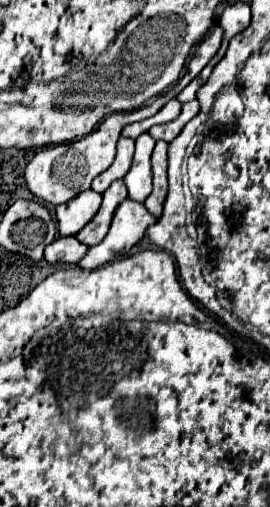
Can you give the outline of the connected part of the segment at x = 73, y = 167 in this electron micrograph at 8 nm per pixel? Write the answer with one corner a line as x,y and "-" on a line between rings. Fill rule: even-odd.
216,25
216,27
212,27
212,29
206,33
206,37
196,45
196,51
194,51
194,55
190,57
188,67
186,67
186,73
180,77
180,81
178,81
174,87
170,87
166,93
158,95
154,101
150,101
150,103
146,103
146,105
142,105
140,109
134,109
134,111
130,111
130,113
112,113
110,117
106,117
106,119
100,123
98,129
94,129
92,133
88,133
88,135
82,137
82,139
76,139
76,141
70,141
70,143
64,143
64,145
56,145
56,147
48,147
48,149
38,151
38,153
30,159
30,163
26,165
26,171
24,171
24,181
26,181
28,191
30,191
34,197
38,197
38,199
42,199
42,201
46,201
46,203
50,203
50,205
62,205
62,203
72,201
72,199
74,199
76,195
80,195
82,191
90,189
92,179
98,177
102,171
106,171
106,169
112,165
114,155
116,155
116,141
118,141
118,137
120,137
120,131
122,131
128,123
136,123
136,121
142,121
142,119
146,119
146,117
156,115
172,97
176,97
176,95
206,67
206,63
216,55
216,51
218,51
218,47
220,47
220,41
222,41
222,31
220,31
220,27

